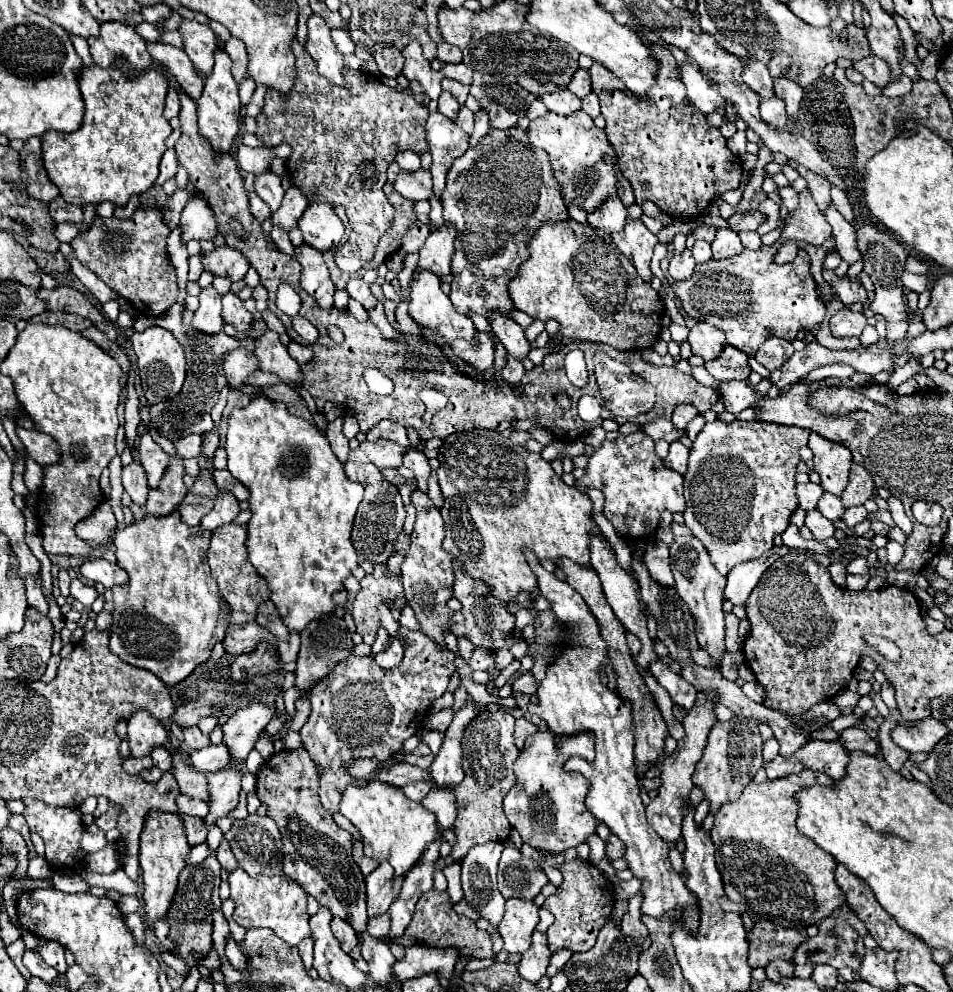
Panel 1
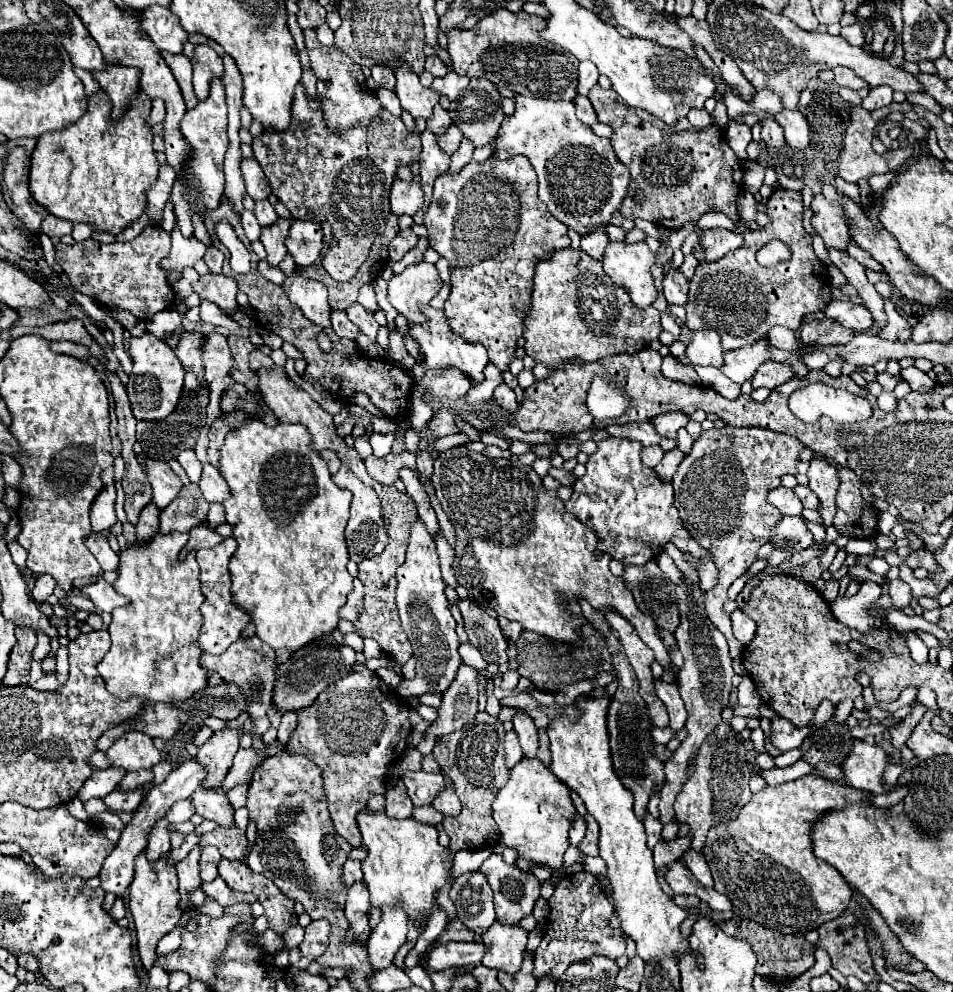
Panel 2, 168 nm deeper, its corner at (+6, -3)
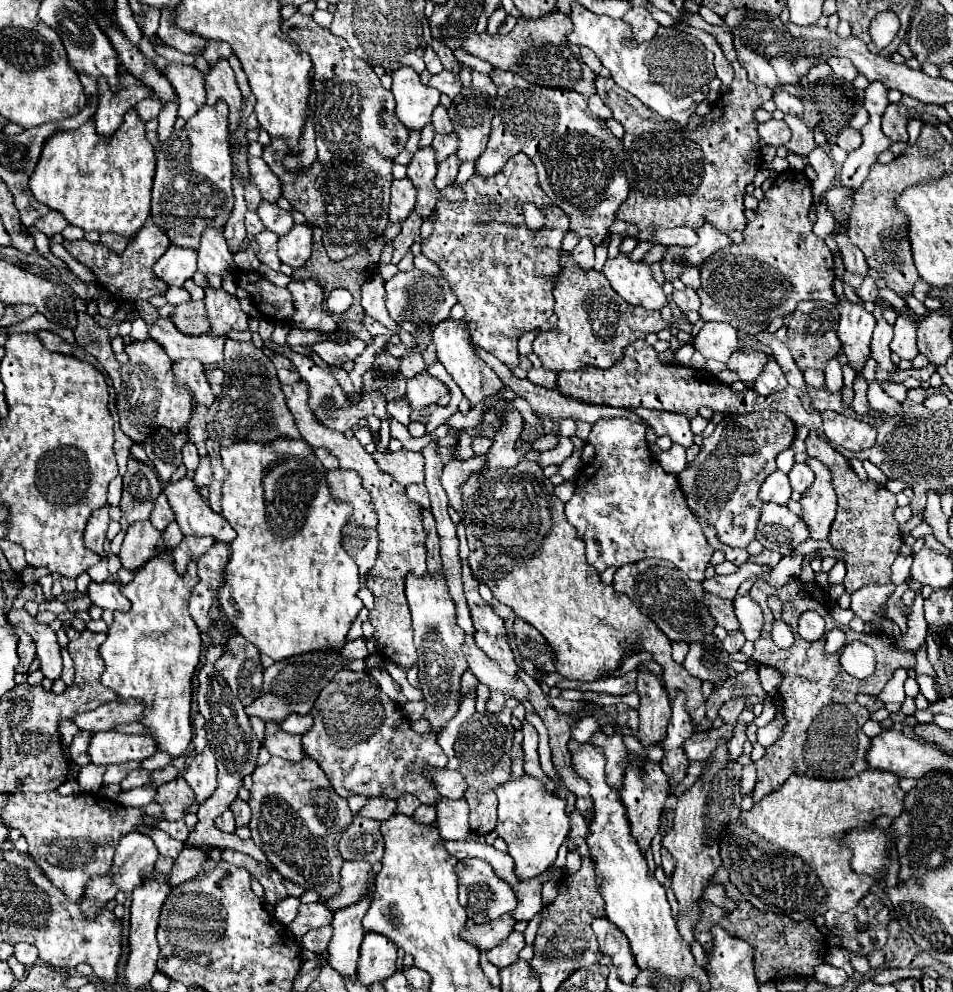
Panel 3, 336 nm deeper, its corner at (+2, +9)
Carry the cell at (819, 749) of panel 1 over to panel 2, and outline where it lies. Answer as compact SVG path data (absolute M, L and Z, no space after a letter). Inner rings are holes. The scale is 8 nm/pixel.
M855 741L851 755L847 755L843 763L847 785L865 789L873 795L889 793L883 787L885 767L891 763L891 755L883 751L879 745L867 745L865 741Z

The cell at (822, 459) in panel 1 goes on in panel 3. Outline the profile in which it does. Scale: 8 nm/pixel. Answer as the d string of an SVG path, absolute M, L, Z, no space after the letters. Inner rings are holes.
M807 459L805 461L815 471L813 485L803 493L801 505L803 505L803 519L811 527L813 539L827 539L831 523L837 515L837 495L831 481L831 471L825 467L819 459Z

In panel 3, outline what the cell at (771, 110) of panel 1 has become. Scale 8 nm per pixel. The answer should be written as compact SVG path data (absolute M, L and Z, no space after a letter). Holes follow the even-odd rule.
M769 119L767 123L761 123L757 127L757 131L769 145L775 145L775 147L785 145L789 141L789 137L791 137L791 129L787 127L787 123L777 121L777 119Z

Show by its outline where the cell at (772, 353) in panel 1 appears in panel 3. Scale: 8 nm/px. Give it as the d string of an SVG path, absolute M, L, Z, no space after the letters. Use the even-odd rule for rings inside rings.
M805 369L805 371L803 371L803 377L805 377L805 381L807 381L809 385L813 385L813 387L819 387L819 385L825 383L821 369Z

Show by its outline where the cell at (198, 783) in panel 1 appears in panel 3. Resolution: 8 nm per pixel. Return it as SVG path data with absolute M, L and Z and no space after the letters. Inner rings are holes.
M239 797L235 799L235 803L231 803L229 805L229 809L233 811L233 815L235 815L235 821L237 821L237 827L241 827L241 825L247 825L249 823L249 819L251 819L251 809L249 809L249 805L245 803L245 801L241 801Z

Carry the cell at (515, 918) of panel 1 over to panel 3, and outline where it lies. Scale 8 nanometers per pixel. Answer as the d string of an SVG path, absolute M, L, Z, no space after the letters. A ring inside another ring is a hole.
M511 931L509 937L503 939L503 943L499 943L497 947L493 947L487 957L493 965L497 965L499 969L503 967L509 967L513 965L517 959L519 959L519 951L525 947L525 939L523 939L523 933L517 933L517 931Z

